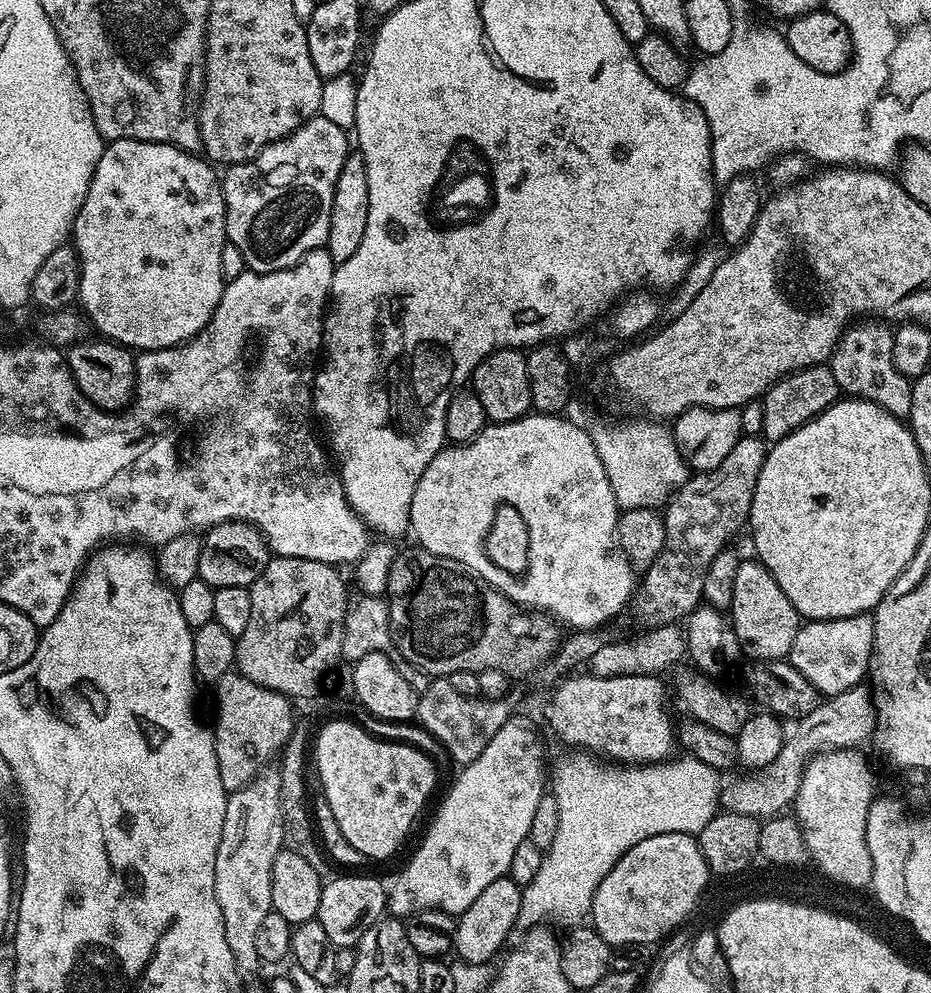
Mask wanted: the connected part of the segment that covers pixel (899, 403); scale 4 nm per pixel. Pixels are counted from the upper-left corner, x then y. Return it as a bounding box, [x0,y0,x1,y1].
[830,322,912,421]

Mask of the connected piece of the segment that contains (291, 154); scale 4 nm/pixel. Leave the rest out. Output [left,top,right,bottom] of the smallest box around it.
[223,114,350,272]

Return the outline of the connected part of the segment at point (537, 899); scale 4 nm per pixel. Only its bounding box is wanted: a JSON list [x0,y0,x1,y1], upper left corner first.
[519,754,722,929]

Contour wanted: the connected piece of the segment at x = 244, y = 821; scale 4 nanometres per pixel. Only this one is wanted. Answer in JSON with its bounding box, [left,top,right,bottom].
[214,770,284,973]

